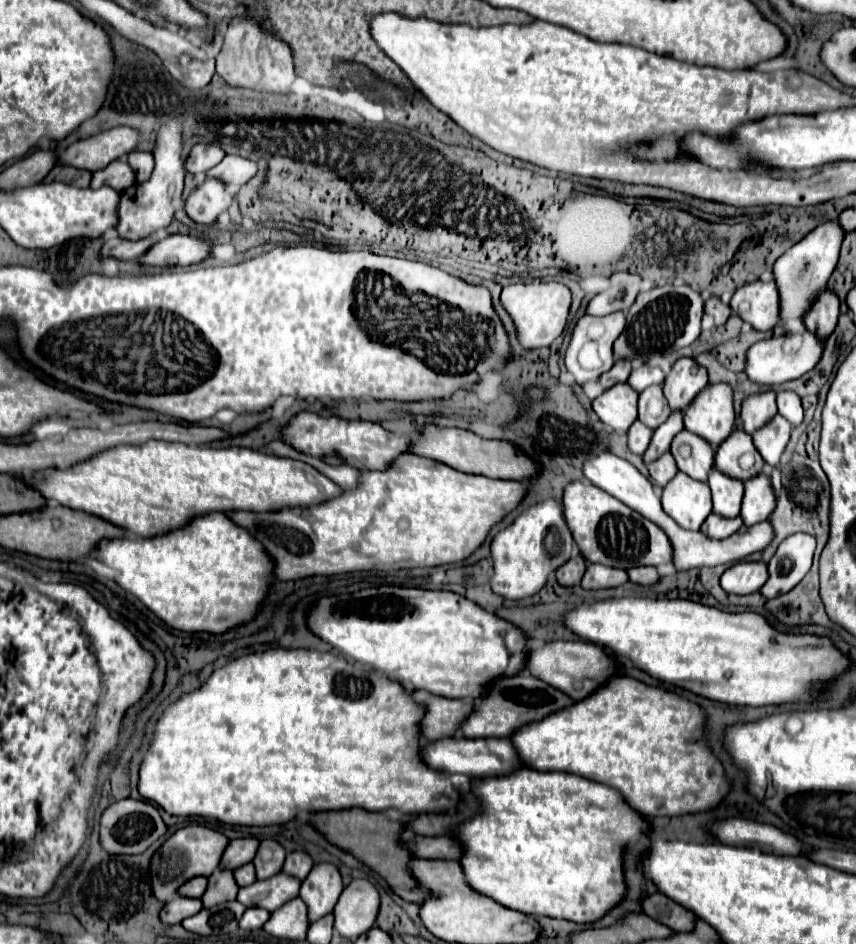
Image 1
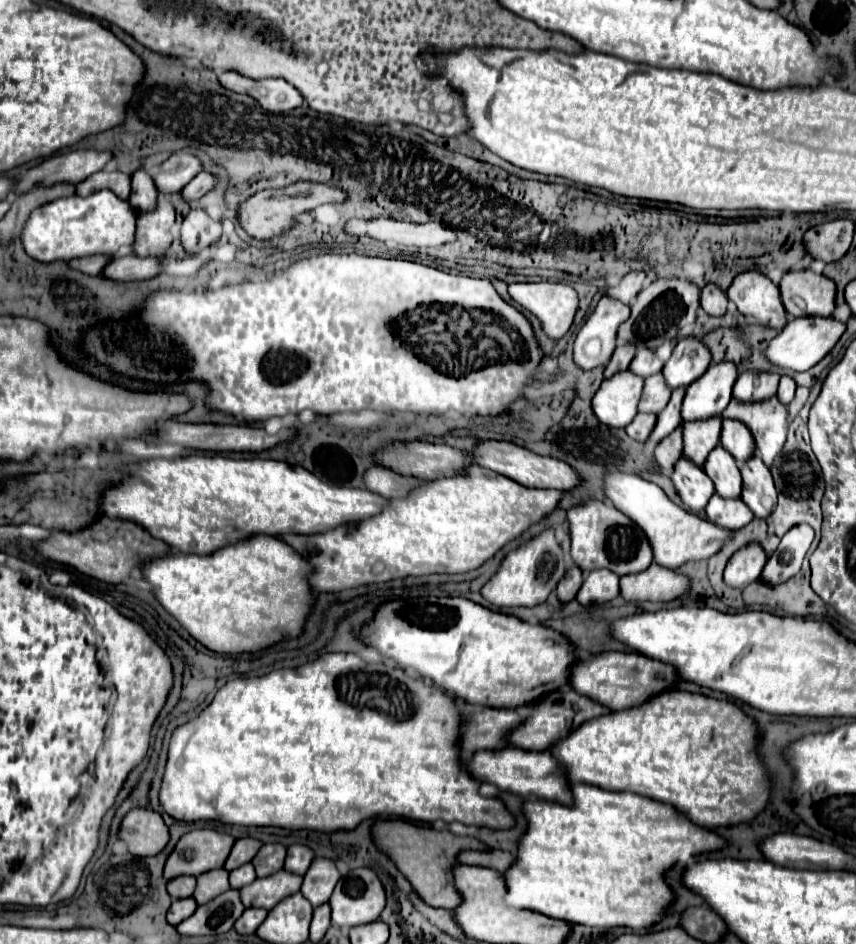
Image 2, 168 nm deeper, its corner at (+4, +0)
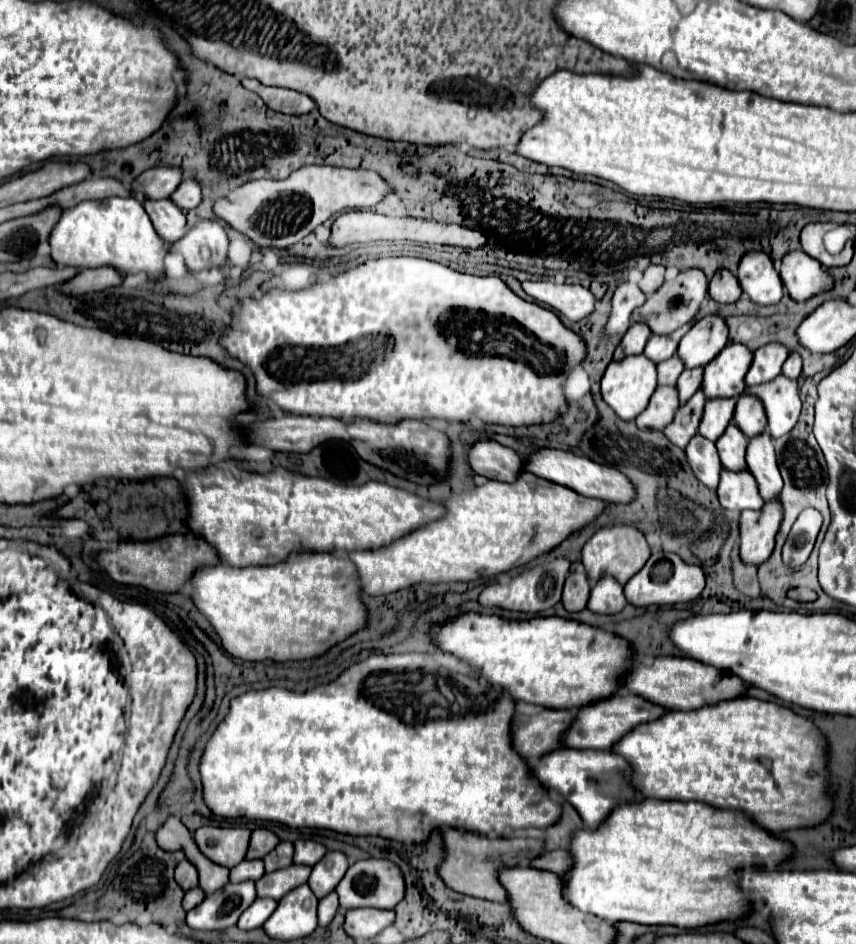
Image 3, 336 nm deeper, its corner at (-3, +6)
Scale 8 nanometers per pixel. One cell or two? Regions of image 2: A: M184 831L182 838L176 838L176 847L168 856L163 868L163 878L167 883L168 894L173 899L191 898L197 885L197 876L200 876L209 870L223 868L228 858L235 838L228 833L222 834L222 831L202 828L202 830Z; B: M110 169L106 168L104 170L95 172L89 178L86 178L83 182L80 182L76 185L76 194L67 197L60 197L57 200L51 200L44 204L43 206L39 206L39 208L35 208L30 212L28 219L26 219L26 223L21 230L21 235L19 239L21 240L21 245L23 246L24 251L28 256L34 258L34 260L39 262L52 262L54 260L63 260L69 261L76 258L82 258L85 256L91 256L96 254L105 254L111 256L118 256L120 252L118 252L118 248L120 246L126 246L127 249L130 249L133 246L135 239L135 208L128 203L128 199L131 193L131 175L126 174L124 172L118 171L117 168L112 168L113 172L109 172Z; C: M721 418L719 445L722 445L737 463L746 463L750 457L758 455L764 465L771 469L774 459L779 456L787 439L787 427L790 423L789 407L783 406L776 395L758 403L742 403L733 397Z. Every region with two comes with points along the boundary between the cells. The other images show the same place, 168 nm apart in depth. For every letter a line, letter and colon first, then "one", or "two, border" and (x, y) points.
A: two, border (196, 877), (188, 874), (178, 875), (167, 883)
B: two, border (76, 194), (85, 196), (98, 189), (108, 188), (121, 199), (127, 201)
C: two, border (722, 419), (737, 419), (747, 428), (753, 439), (755, 454)

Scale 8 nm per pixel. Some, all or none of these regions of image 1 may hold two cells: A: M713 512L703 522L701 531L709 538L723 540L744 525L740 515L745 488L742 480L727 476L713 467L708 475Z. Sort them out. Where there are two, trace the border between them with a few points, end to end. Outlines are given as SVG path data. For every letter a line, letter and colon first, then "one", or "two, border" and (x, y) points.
A: two, border (713, 512), (716, 511), (727, 516), (739, 515)

